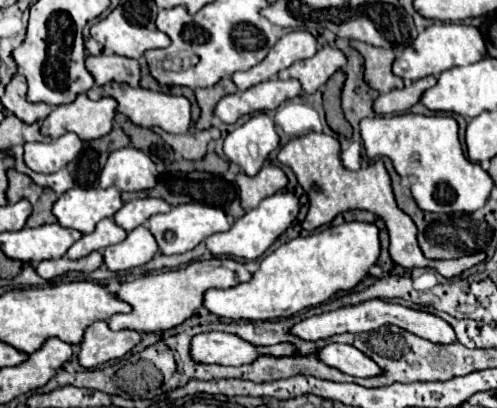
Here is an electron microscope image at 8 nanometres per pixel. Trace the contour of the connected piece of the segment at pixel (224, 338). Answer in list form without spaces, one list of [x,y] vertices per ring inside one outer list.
[[[204,332],[192,338],[190,356],[196,364],[220,364],[220,366],[242,366],[256,360],[260,354],[284,356],[294,354],[292,344],[276,344],[268,348],[256,348],[234,334],[226,332]]]

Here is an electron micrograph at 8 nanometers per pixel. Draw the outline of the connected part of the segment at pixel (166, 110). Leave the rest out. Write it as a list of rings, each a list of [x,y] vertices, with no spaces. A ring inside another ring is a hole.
[[[110,82],[104,86],[106,96],[114,98],[118,102],[118,110],[126,114],[136,126],[144,128],[154,128],[160,126],[162,130],[170,134],[184,134],[190,128],[190,102],[184,96],[172,96],[172,94],[162,94],[162,92],[152,92],[144,88],[132,88],[128,84],[116,84]]]

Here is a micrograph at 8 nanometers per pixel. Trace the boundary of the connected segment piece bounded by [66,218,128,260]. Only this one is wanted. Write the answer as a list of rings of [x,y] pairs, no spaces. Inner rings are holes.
[[[104,218],[98,222],[96,230],[92,234],[84,234],[78,242],[74,242],[70,246],[70,250],[66,252],[66,256],[70,260],[80,260],[84,256],[88,256],[90,252],[94,250],[104,250],[106,246],[112,246],[112,244],[118,244],[120,240],[124,240],[126,230],[122,230],[112,218]]]

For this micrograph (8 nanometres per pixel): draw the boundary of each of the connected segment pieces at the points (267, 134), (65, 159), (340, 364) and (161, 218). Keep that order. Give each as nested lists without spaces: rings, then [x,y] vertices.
[[[258,114],[226,136],[224,154],[248,176],[254,176],[278,144],[280,136],[276,134],[274,120],[266,114]]]
[[[66,132],[64,136],[50,142],[32,142],[24,144],[24,162],[30,170],[40,174],[52,174],[62,170],[68,162],[72,162],[82,150],[82,140],[74,132]]]
[[[328,344],[318,352],[318,358],[324,364],[356,378],[372,378],[384,374],[384,370],[372,358],[364,356],[360,350],[348,344]]]
[[[180,204],[174,206],[168,214],[156,214],[148,220],[148,228],[154,234],[162,254],[172,256],[172,254],[184,254],[192,248],[196,248],[202,240],[206,240],[208,236],[216,234],[216,232],[226,232],[230,228],[228,216],[214,206],[206,206],[206,204]]]

